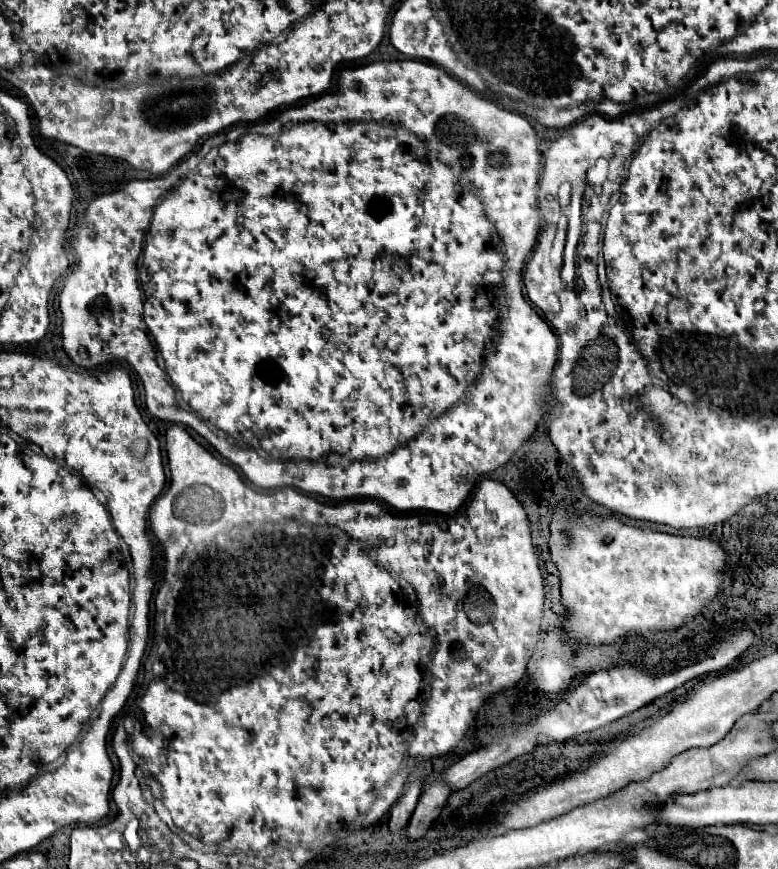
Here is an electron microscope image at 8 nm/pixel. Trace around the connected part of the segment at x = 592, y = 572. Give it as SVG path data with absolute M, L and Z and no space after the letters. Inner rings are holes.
M555 511L549 549L559 569L561 595L569 613L565 627L577 641L591 645L613 643L629 631L643 633L655 629L679 629L699 615L705 603L721 591L721 571L725 569L723 549L709 539L643 531L617 519L603 519L589 513L579 515ZM563 529L571 533L571 539L563 535ZM605 537L611 537L611 543L605 543Z

